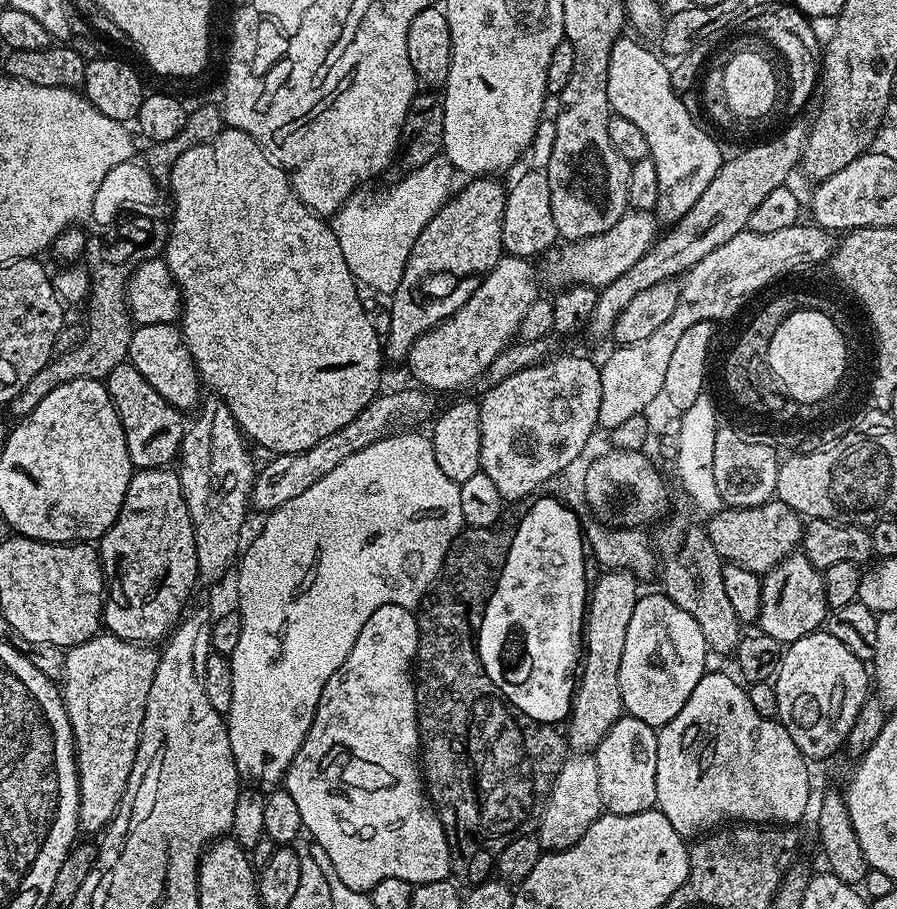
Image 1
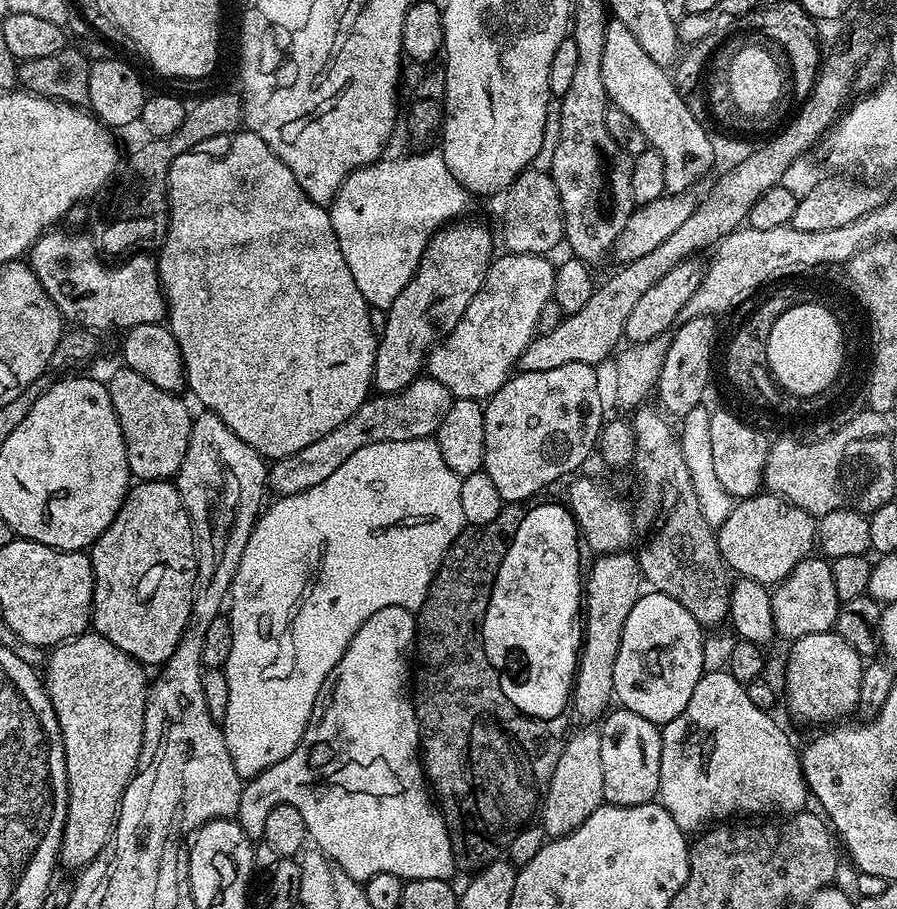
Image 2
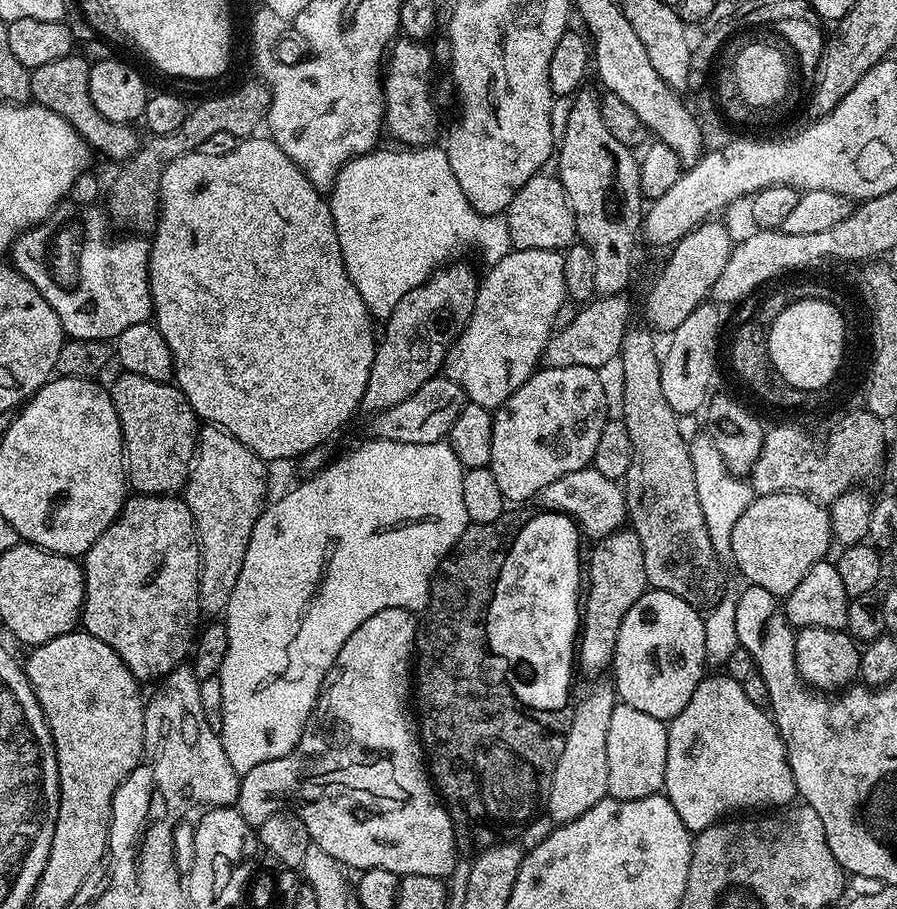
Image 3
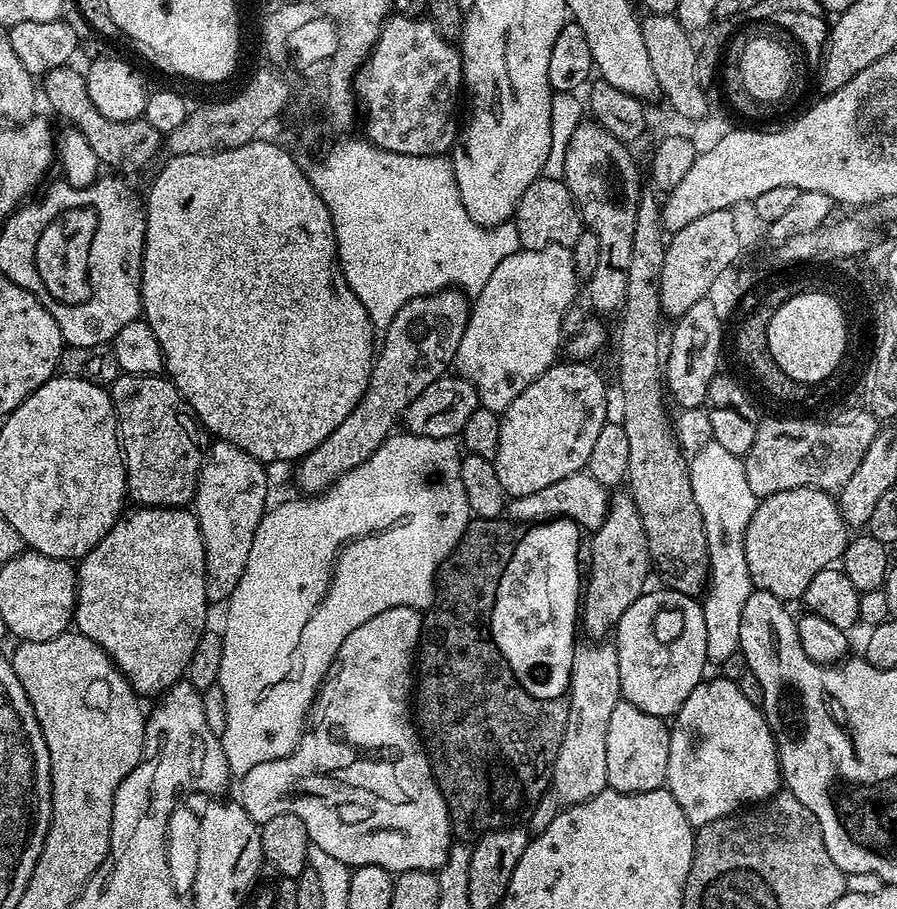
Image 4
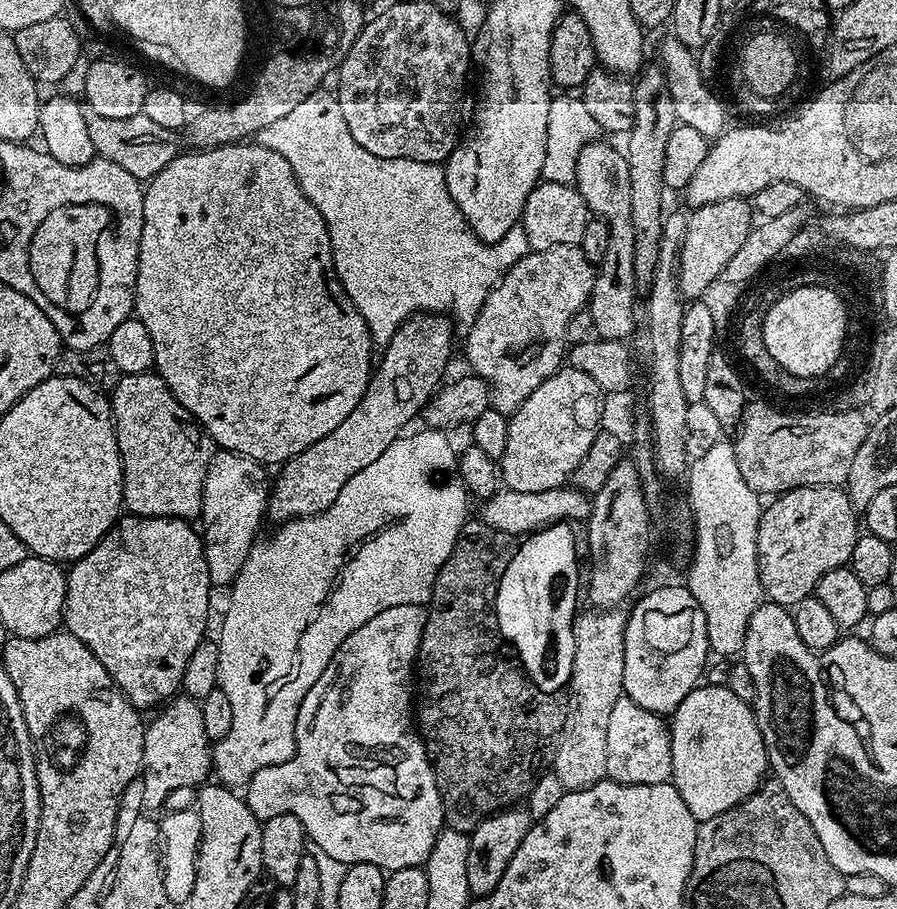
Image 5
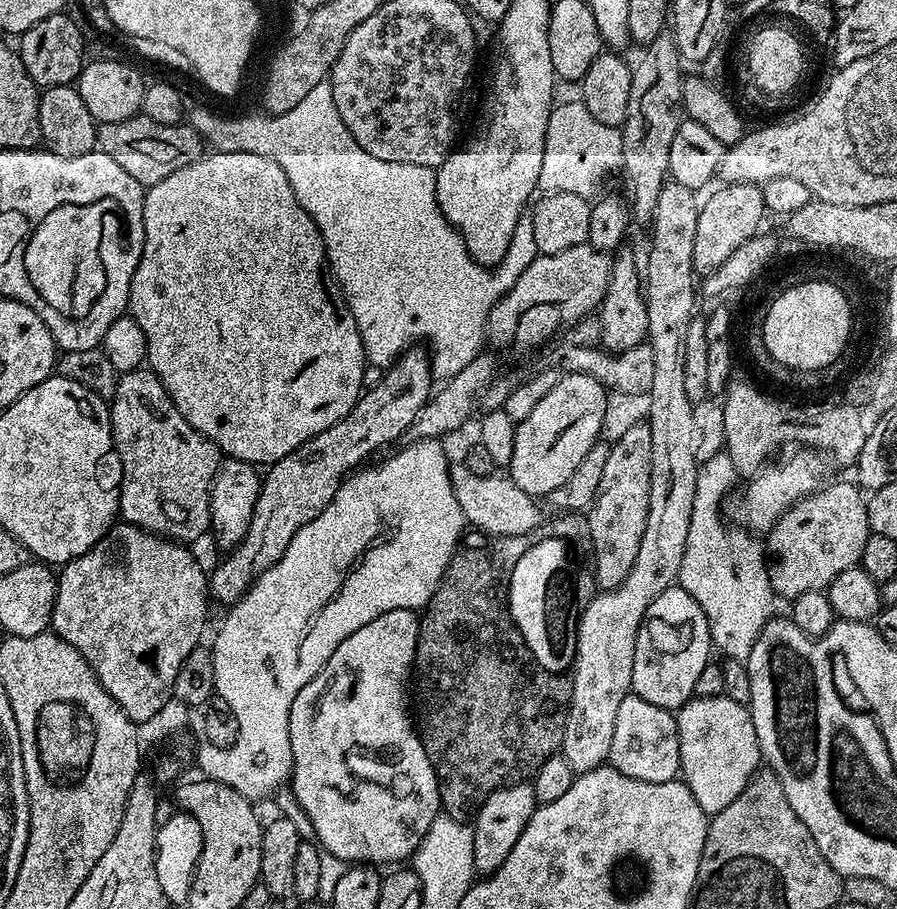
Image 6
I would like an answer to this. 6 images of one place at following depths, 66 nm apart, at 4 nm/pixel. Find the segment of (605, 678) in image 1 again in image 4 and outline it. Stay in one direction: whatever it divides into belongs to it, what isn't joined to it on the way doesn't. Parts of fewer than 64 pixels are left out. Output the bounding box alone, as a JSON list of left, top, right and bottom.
[582,490,650,638]

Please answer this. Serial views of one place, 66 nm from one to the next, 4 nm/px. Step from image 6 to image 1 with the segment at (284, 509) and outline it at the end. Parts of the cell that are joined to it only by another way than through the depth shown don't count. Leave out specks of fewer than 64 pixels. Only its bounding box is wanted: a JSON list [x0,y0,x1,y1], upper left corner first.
[386,176,508,361]

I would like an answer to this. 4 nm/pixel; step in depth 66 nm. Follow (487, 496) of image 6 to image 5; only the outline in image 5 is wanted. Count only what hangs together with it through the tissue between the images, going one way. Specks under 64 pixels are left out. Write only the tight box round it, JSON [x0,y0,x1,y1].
[483,486,590,538]

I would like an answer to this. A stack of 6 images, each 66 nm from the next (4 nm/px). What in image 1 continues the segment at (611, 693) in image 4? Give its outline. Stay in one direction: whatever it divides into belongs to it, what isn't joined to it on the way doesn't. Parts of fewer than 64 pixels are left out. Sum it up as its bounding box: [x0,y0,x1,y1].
[538,755,603,852]

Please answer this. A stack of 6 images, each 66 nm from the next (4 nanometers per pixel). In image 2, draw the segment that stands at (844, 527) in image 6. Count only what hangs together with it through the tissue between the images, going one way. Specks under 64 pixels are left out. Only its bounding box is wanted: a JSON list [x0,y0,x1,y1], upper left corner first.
[715,494,817,586]

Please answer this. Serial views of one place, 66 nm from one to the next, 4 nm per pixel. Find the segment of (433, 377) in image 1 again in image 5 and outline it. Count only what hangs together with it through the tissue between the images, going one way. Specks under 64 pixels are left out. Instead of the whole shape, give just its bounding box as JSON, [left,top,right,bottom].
[464,245,596,416]

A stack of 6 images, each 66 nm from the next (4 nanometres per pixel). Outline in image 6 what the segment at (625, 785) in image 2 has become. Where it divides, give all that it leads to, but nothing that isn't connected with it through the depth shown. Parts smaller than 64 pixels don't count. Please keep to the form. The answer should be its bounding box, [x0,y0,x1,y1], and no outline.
[607,694,680,782]

